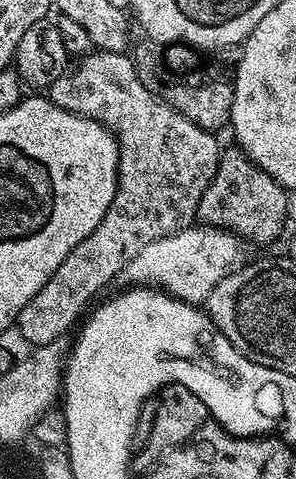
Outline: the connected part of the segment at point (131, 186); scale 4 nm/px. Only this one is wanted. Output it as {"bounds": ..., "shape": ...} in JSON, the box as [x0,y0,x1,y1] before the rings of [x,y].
{"bounds":[17,50,221,346],"shape":[[[95,50],[76,64],[79,65],[76,68],[74,65],[64,72],[61,78],[57,78],[57,82],[51,84],[49,98],[57,106],[76,112],[78,116],[98,120],[104,128],[109,129],[119,144],[120,178],[115,187],[113,202],[109,202],[109,210],[105,210],[105,218],[101,218],[97,230],[93,230],[89,238],[77,242],[65,262],[57,266],[49,282],[45,282],[45,286],[41,286],[41,290],[37,290],[37,294],[33,294],[29,302],[25,302],[17,321],[17,332],[19,328],[20,334],[31,346],[55,344],[71,327],[74,329],[88,311],[89,305],[96,299],[94,296],[114,276],[118,277],[123,267],[133,258],[137,258],[137,254],[141,254],[141,250],[145,250],[149,242],[157,242],[157,238],[165,238],[180,232],[182,228],[192,227],[199,215],[201,194],[205,194],[213,174],[217,174],[219,169],[221,144],[215,141],[218,140],[216,133],[206,132],[201,126],[189,122],[189,118],[173,110],[173,106],[161,102],[161,98],[145,90],[145,82],[141,82],[134,59],[130,55]]]}

